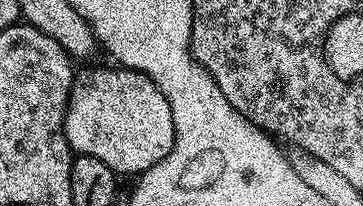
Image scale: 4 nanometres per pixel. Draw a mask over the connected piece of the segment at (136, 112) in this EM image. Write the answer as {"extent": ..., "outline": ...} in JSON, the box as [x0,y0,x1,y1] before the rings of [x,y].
{"extent":[64,65,174,177],"outline":[[[111,65],[112,67],[88,67],[85,71],[77,70],[72,80],[72,92],[68,98],[68,108],[66,109],[66,117],[64,118],[64,132],[66,133],[66,141],[72,146],[76,155],[89,155],[90,157],[98,157],[98,161],[106,161],[106,165],[110,165],[110,169],[115,171],[117,176],[132,175],[131,177],[139,177],[145,171],[149,171],[154,165],[158,165],[158,161],[162,161],[170,153],[170,149],[174,146],[174,117],[170,113],[170,101],[166,101],[166,97],[158,89],[158,85],[143,71],[132,71],[129,67],[119,65]]]}

